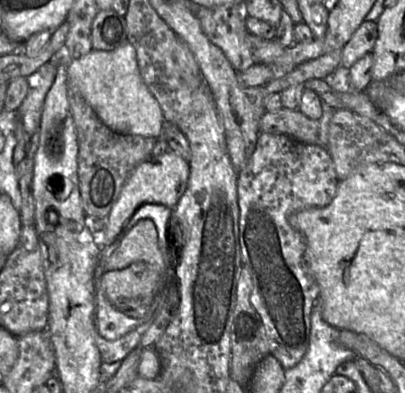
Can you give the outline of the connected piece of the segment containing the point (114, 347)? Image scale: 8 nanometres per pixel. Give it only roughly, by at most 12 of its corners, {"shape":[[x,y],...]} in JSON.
{"shape":[[153,319],[113,341],[97,333],[101,362],[122,361],[138,347]]}

